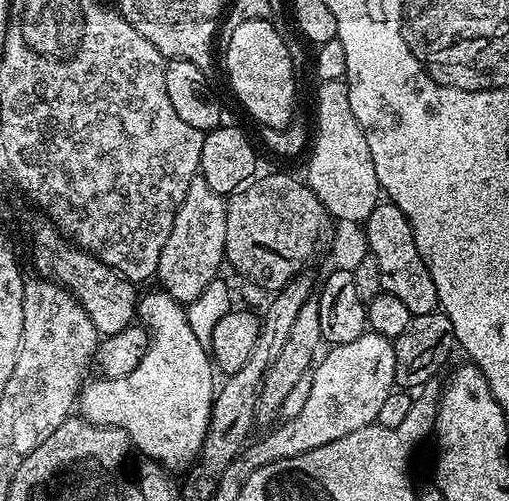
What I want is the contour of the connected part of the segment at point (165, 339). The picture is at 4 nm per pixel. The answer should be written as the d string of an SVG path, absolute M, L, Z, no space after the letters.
M156 288L153 294L139 299L138 322L150 335L148 350L140 358L138 368L130 372L130 376L121 378L104 378L91 386L83 387L78 399L78 414L86 422L96 426L113 426L128 434L133 447L144 453L145 459L159 462L172 472L187 471L200 456L204 437L208 434L208 425L212 419L212 402L214 385L212 374L214 366L210 361L209 351L200 343L198 335L192 331L188 318L184 315L185 307L175 302L163 289Z

